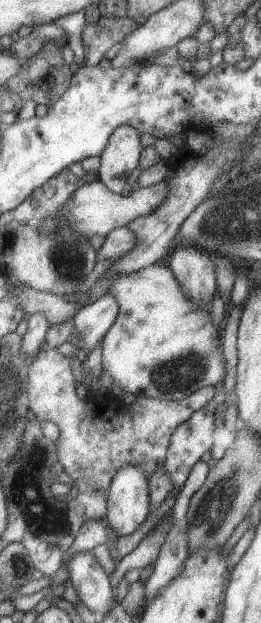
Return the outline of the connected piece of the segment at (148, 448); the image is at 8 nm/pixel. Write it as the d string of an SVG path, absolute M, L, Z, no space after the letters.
M47 346L29 366L26 376L30 411L40 421L53 422L59 430L54 442L55 454L63 472L69 476L72 484L77 480L87 480L95 490L103 492L109 488L115 472L125 464L137 466L145 478L149 478L157 468L164 468L171 433L193 412L208 404L216 389L214 386L204 386L178 401L121 398L101 390L95 392L93 404L89 404L75 393L75 380L68 356Z

